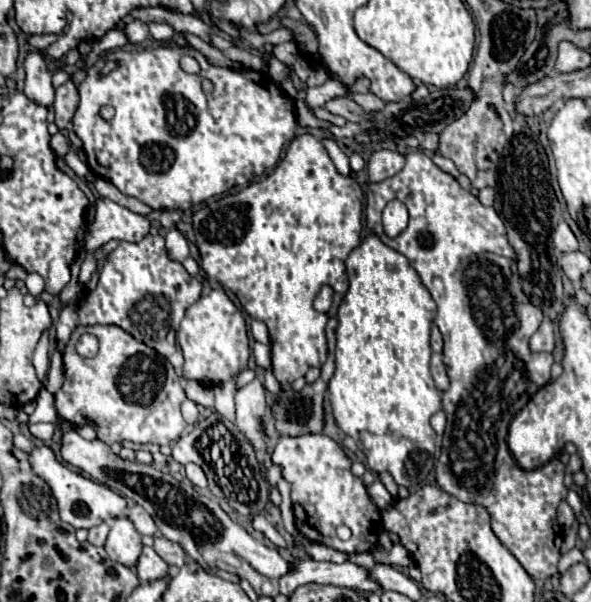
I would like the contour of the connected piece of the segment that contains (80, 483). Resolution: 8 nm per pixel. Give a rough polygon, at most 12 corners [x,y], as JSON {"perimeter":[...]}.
{"perimeter":[[49,445],[29,463],[51,487],[61,521],[99,525],[125,513],[125,497],[79,475]]}

